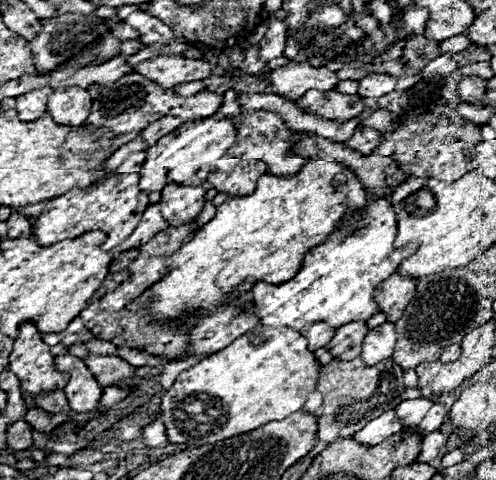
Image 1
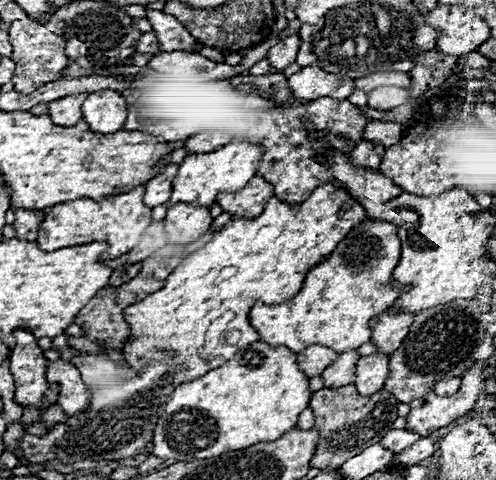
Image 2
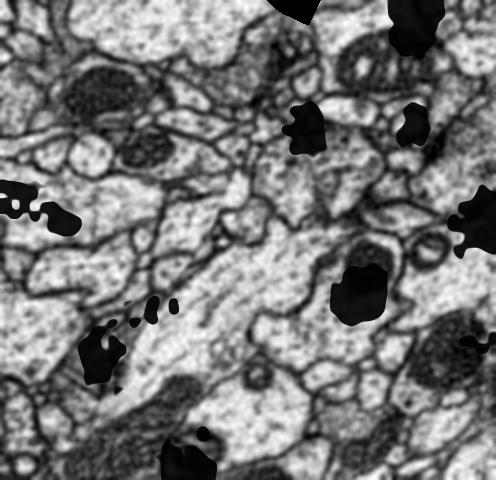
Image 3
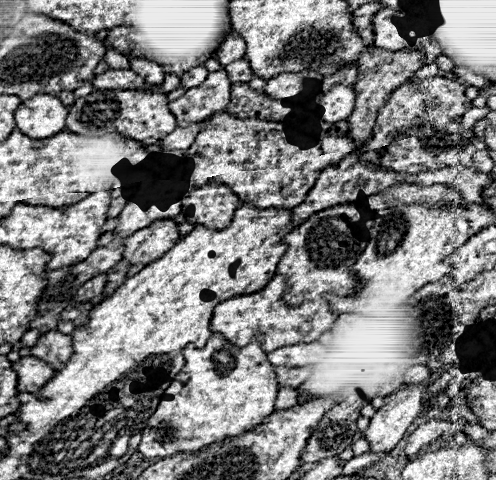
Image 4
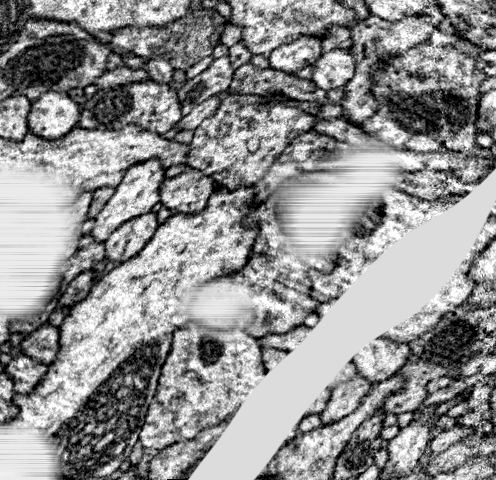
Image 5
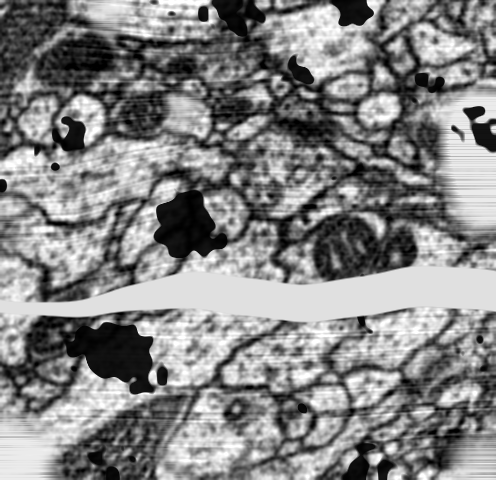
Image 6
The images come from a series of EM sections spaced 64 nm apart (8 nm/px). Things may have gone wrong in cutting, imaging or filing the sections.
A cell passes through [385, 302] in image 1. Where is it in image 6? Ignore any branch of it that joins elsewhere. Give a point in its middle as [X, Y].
[367, 388]

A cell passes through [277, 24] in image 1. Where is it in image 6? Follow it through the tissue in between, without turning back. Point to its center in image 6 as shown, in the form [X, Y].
[279, 86]

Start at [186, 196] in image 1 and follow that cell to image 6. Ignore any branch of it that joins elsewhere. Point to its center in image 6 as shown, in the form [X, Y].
[157, 264]

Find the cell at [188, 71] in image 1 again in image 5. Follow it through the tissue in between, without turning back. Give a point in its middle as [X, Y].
[125, 76]

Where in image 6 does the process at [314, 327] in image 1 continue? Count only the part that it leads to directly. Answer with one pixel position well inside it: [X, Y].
[323, 399]

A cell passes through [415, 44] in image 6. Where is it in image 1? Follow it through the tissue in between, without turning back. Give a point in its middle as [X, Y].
[449, 14]

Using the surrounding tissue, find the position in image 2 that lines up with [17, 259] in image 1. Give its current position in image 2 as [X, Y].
[21, 261]

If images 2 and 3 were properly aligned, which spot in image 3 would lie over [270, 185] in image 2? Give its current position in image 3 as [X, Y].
[273, 200]

